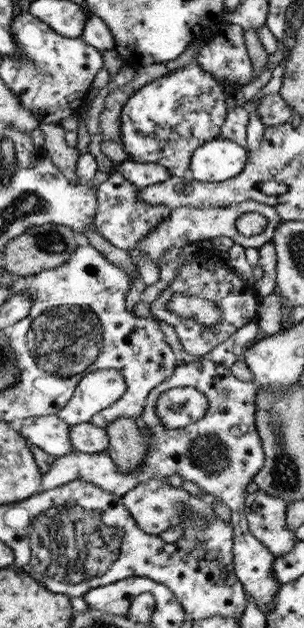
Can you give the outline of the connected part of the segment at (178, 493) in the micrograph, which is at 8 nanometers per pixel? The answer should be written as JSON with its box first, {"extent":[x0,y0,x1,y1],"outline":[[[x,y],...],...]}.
{"extent":[123,475,213,537],"outline":[[[153,475],[153,479],[145,481],[145,483],[139,483],[133,490],[126,492],[123,496],[124,504],[128,507],[129,512],[132,513],[133,518],[137,521],[145,532],[150,535],[159,537],[161,532],[165,532],[171,526],[179,524],[183,521],[183,515],[179,520],[179,514],[175,510],[175,504],[181,502],[182,505],[191,505],[191,508],[199,510],[201,513],[213,513],[213,504],[209,504],[209,500],[202,500],[197,495],[187,492],[182,487],[175,488],[170,485],[167,478],[161,475]]]}

